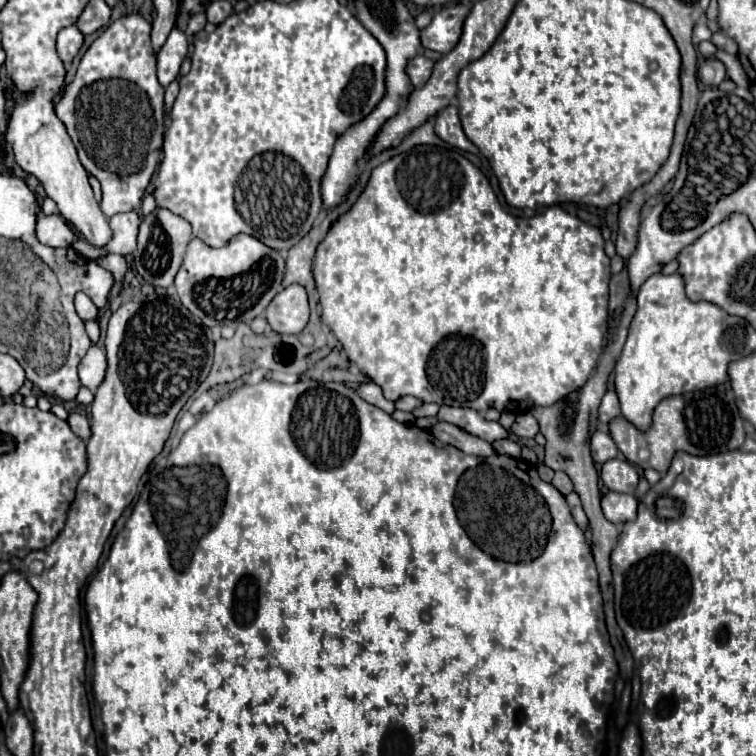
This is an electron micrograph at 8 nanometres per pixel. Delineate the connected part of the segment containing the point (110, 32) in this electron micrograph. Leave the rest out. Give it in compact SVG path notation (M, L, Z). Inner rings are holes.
M126 15L114 21L80 59L74 81L62 89L62 95L54 103L54 113L66 125L66 133L78 151L80 163L102 185L102 213L112 217L116 213L136 211L142 205L146 187L160 163L164 139L164 87L156 79L156 55L150 43L150 23L140 15ZM108 79L124 79L132 83L102 83Z

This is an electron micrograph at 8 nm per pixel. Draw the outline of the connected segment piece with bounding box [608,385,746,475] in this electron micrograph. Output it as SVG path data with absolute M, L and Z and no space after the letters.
M724 385L662 399L652 413L652 425L646 431L638 431L624 417L612 419L608 423L608 431L620 453L624 453L630 463L642 469L652 467L662 475L670 467L670 461L676 451L684 451L690 455L714 455L740 449L746 437L744 421L734 403L734 395Z

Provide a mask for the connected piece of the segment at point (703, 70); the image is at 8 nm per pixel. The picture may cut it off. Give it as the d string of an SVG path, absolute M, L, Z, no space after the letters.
M704 59L698 67L698 79L708 87L720 85L724 77L726 77L726 69L724 69L724 63L718 59Z

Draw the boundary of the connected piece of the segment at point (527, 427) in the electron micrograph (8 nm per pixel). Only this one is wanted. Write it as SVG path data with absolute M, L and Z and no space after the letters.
M522 413L512 423L512 429L510 431L514 435L518 435L518 437L534 437L540 431L540 427L538 427L538 421L534 419L532 413Z

